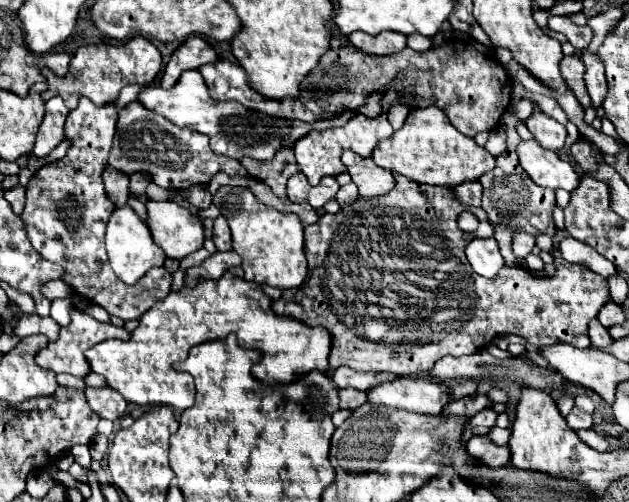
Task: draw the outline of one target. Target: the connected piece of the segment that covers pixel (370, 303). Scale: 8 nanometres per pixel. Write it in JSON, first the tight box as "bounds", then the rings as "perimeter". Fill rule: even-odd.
{"bounds":[271,175,609,377],"perimeter":[[[395,175],[395,189],[387,195],[383,195],[377,203],[375,201],[367,201],[367,203],[361,203],[361,199],[357,199],[353,205],[349,205],[347,209],[343,207],[339,213],[331,215],[331,213],[325,213],[323,217],[319,217],[317,223],[305,227],[305,255],[307,255],[307,261],[309,261],[309,271],[307,271],[307,279],[303,281],[301,287],[297,289],[287,289],[281,293],[281,297],[277,301],[271,303],[271,309],[277,313],[277,315],[285,315],[285,317],[293,317],[301,323],[307,323],[309,327],[325,327],[331,337],[333,337],[333,349],[331,349],[331,355],[329,355],[329,371],[335,371],[337,367],[341,365],[347,365],[351,369],[360,372],[373,373],[393,373],[393,375],[403,375],[403,377],[421,377],[423,373],[427,373],[435,361],[439,361],[441,357],[445,355],[453,355],[453,357],[461,357],[461,355],[471,355],[475,351],[479,351],[481,347],[489,345],[499,333],[515,333],[519,337],[523,337],[527,343],[531,345],[551,345],[555,341],[567,341],[575,347],[589,347],[591,341],[589,341],[589,321],[593,321],[593,317],[597,317],[597,311],[601,309],[601,305],[605,305],[609,301],[609,287],[607,287],[607,281],[593,273],[591,269],[583,267],[583,265],[571,265],[571,263],[565,263],[565,260],[561,257],[558,250],[553,255],[554,263],[557,267],[557,273],[548,277],[535,277],[527,267],[507,267],[503,266],[498,275],[495,275],[493,279],[485,279],[481,275],[477,275],[467,257],[465,257],[465,245],[473,239],[473,237],[493,237],[493,225],[489,225],[489,219],[485,217],[485,211],[481,207],[467,207],[467,205],[461,205],[461,201],[457,201],[453,197],[453,189],[441,189],[441,187],[429,187],[429,185],[419,185],[415,181],[409,181],[407,177],[403,175]],[[383,207],[405,207],[403,211],[383,211]],[[461,211],[471,211],[475,213],[479,219],[481,219],[481,225],[475,233],[463,233],[459,227],[457,227],[457,215]]]}

